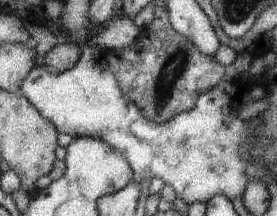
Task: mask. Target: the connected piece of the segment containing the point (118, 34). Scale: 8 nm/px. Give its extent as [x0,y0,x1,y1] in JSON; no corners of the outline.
[91,16,139,51]

